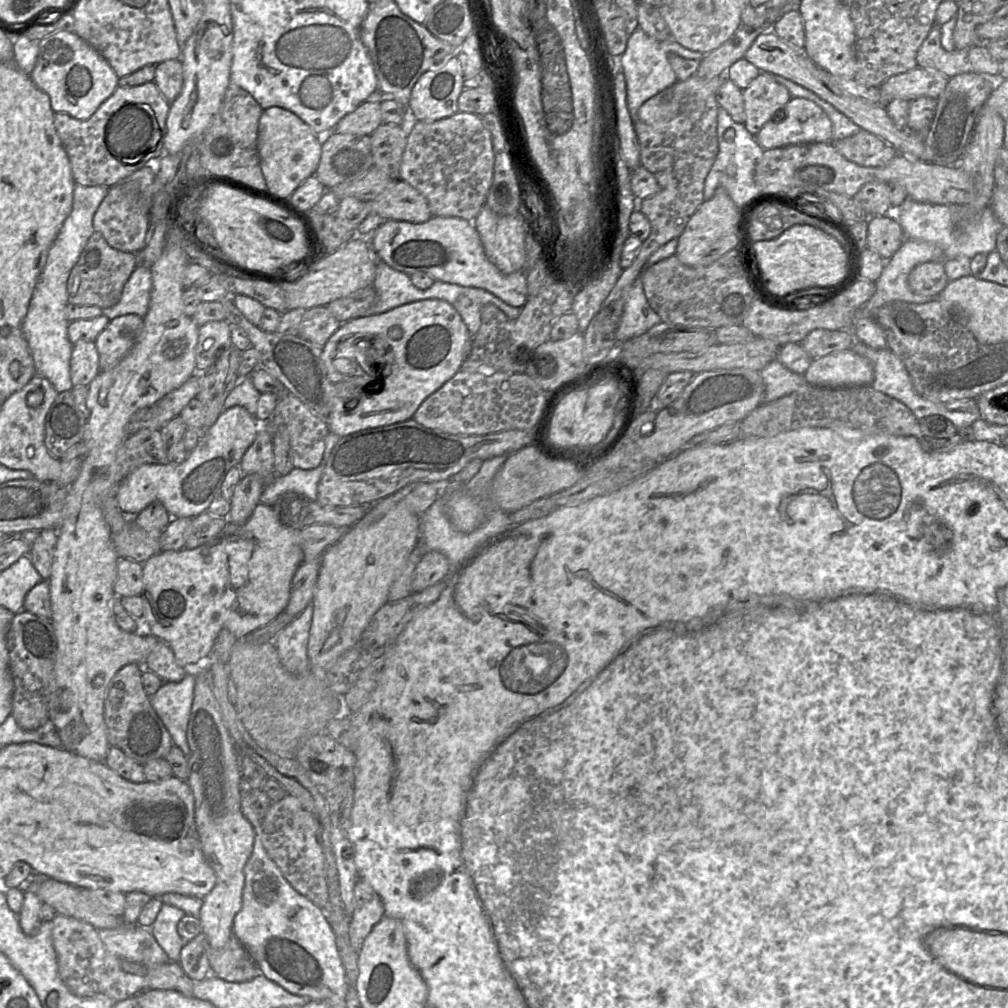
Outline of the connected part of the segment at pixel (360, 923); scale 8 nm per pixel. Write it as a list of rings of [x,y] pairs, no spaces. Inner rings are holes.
[[[358,878],[354,888],[354,911],[349,917],[349,939],[351,945],[360,951],[373,927],[385,916],[380,896],[371,885]]]

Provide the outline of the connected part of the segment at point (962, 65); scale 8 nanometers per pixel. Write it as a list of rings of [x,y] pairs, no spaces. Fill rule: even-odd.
[[[935,24],[917,51],[917,67],[936,70],[948,78],[962,73],[979,73],[999,79],[1002,61],[994,58],[985,43],[962,50],[947,51],[941,45],[941,26]]]

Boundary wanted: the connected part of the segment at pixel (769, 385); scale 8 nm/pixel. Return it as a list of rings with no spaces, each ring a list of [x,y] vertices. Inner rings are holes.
[[[778,359],[771,361],[760,374],[764,383],[762,403],[775,401],[810,385],[804,375],[790,371]]]

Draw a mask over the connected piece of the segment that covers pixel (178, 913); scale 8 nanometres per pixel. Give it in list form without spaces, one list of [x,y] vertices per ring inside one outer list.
[[[163,903],[153,925],[149,928],[172,962],[179,961],[180,952],[185,944],[177,932],[178,922],[184,915],[186,914],[183,910]]]

